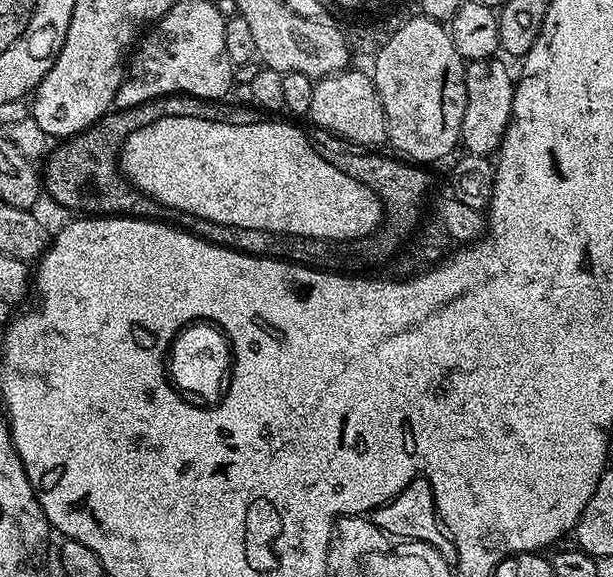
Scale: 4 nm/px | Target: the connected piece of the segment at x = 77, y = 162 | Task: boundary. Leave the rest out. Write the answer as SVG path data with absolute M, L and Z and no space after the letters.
M111 109L87 130L73 134L66 143L70 145L70 166L72 166L72 212L82 216L121 216L123 218L163 217L163 207L153 202L131 186L120 169L120 151L127 136L136 132L138 113L133 110Z

